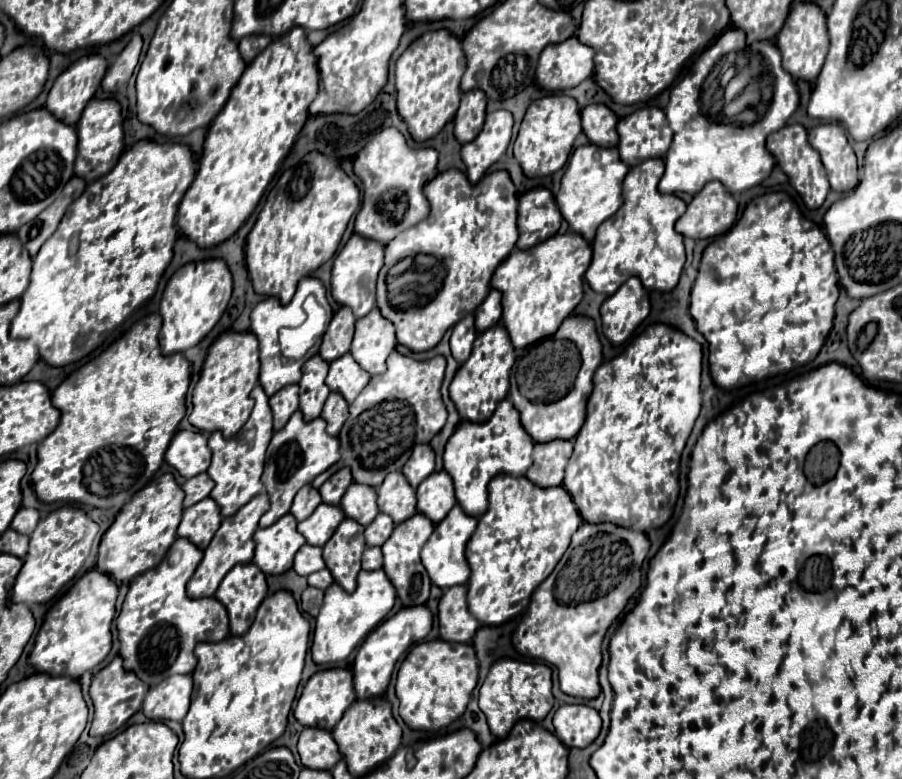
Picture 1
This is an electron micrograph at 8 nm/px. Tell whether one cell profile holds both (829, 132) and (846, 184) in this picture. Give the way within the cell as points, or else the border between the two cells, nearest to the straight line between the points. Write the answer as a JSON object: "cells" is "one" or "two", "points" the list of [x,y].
{"cells":"one","points":[[838,157]]}

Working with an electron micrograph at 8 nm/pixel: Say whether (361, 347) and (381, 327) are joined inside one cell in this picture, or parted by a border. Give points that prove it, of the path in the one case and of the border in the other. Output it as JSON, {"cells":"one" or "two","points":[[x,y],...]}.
{"cells":"one","points":[[367,341]]}

